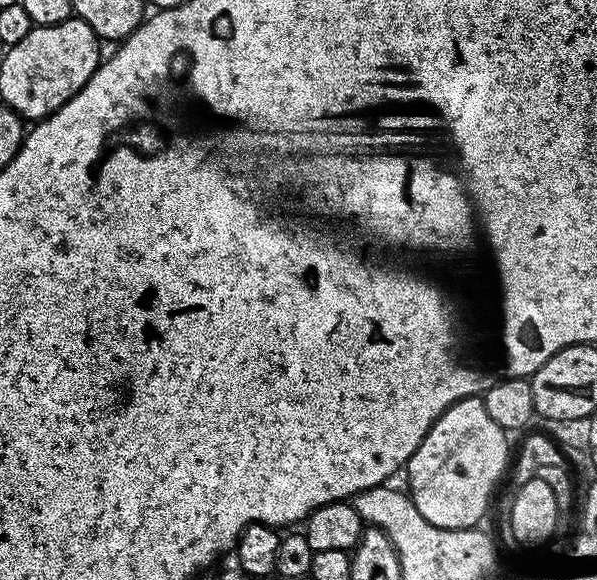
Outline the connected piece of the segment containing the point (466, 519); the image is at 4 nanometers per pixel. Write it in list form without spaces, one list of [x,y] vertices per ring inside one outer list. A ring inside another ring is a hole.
[[[481,397],[461,398],[456,404],[452,404],[444,413],[438,417],[436,424],[432,424],[432,428],[428,432],[428,436],[424,436],[424,440],[420,444],[420,448],[416,448],[416,452],[410,457],[410,461],[404,467],[404,474],[410,477],[410,486],[408,485],[408,493],[410,499],[416,504],[416,508],[420,512],[420,516],[424,516],[424,520],[428,520],[428,524],[436,524],[436,528],[448,528],[449,530],[468,530],[479,525],[478,522],[486,514],[486,509],[490,506],[490,497],[494,494],[494,489],[498,486],[498,481],[502,478],[502,473],[506,470],[506,461],[510,458],[510,442],[507,431],[500,428],[500,424],[496,424],[496,420],[492,420],[492,416],[488,416],[488,408],[484,408]]]

